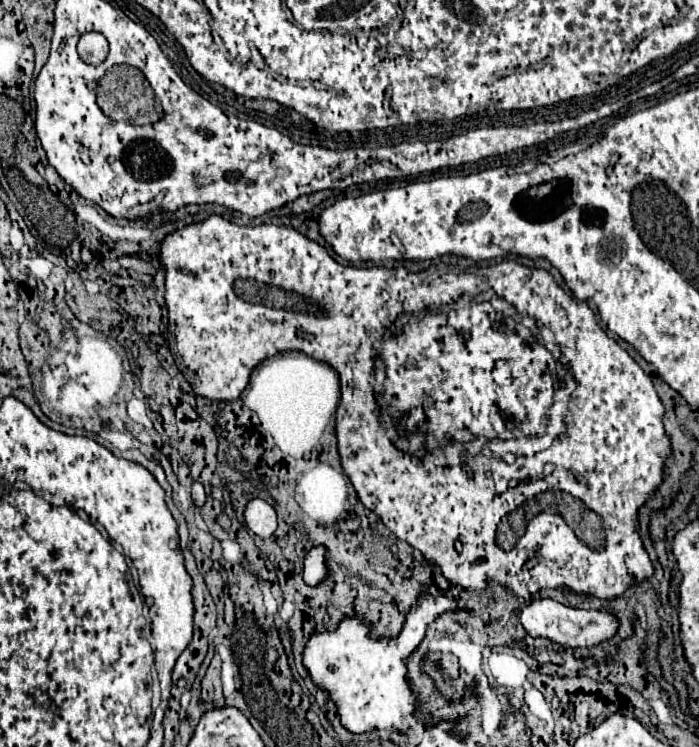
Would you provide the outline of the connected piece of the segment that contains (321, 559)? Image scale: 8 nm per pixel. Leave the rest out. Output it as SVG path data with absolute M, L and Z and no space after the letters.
M313 546L303 560L303 582L307 586L319 586L329 576L327 566L327 548L325 546Z

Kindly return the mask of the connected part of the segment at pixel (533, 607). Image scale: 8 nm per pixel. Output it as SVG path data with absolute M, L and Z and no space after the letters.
M537 600L519 610L519 622L527 630L529 636L537 638L549 638L563 646L595 646L601 644L617 632L617 618L613 614L601 612L601 610L579 610L579 608L567 608L555 600Z

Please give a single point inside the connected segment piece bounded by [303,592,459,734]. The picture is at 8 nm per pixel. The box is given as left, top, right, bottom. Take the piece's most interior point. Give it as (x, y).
(366, 678)

